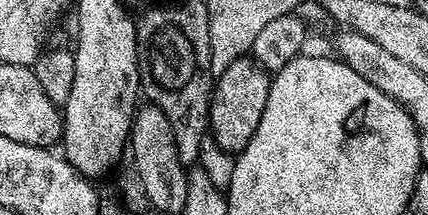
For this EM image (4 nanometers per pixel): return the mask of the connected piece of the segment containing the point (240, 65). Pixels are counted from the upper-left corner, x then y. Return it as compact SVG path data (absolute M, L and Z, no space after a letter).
M249 56L239 57L231 62L231 66L227 66L227 70L220 72L213 86L213 97L209 99L209 132L212 143L214 140L223 151L236 154L243 151L251 138L255 138L263 110L267 110L270 79L270 73Z

